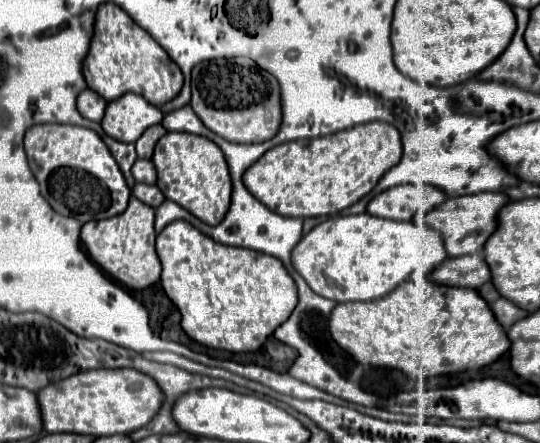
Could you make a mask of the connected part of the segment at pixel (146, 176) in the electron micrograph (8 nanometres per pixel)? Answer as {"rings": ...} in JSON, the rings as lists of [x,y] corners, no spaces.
{"rings":[[[138,160],[138,162],[132,166],[132,174],[134,174],[136,182],[156,184],[156,168],[154,168],[152,160]]]}

